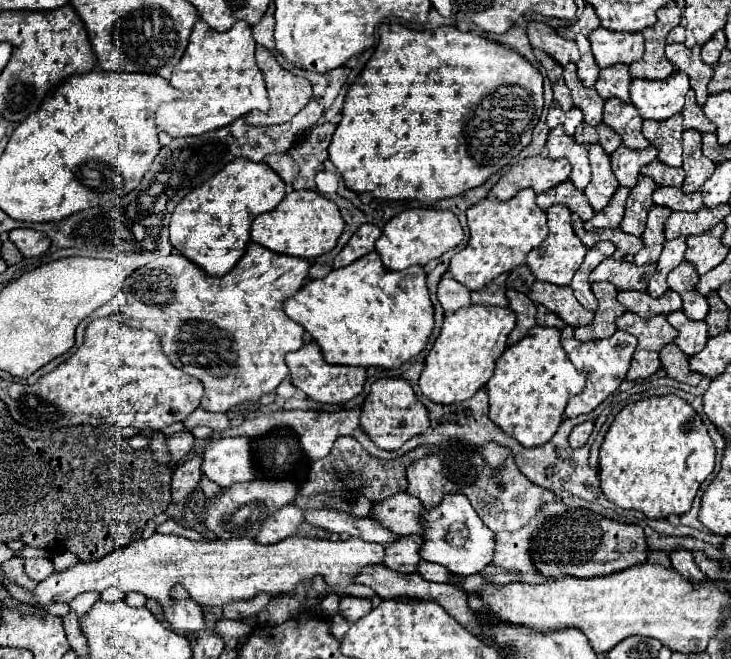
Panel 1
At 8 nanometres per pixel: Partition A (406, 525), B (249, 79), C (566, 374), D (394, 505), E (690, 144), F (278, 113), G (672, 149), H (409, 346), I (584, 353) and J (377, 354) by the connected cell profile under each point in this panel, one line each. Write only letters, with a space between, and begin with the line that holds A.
A D
B
C
E
F
G
H J
I

